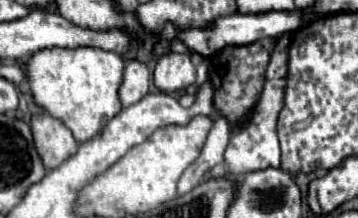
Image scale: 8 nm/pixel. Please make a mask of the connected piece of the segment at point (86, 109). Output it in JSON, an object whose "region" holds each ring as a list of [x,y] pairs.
{"region":[[[51,48],[35,52],[25,62],[25,74],[33,102],[65,122],[77,142],[85,142],[121,112],[117,90],[123,78],[123,66],[125,62],[119,54],[101,48]]]}

